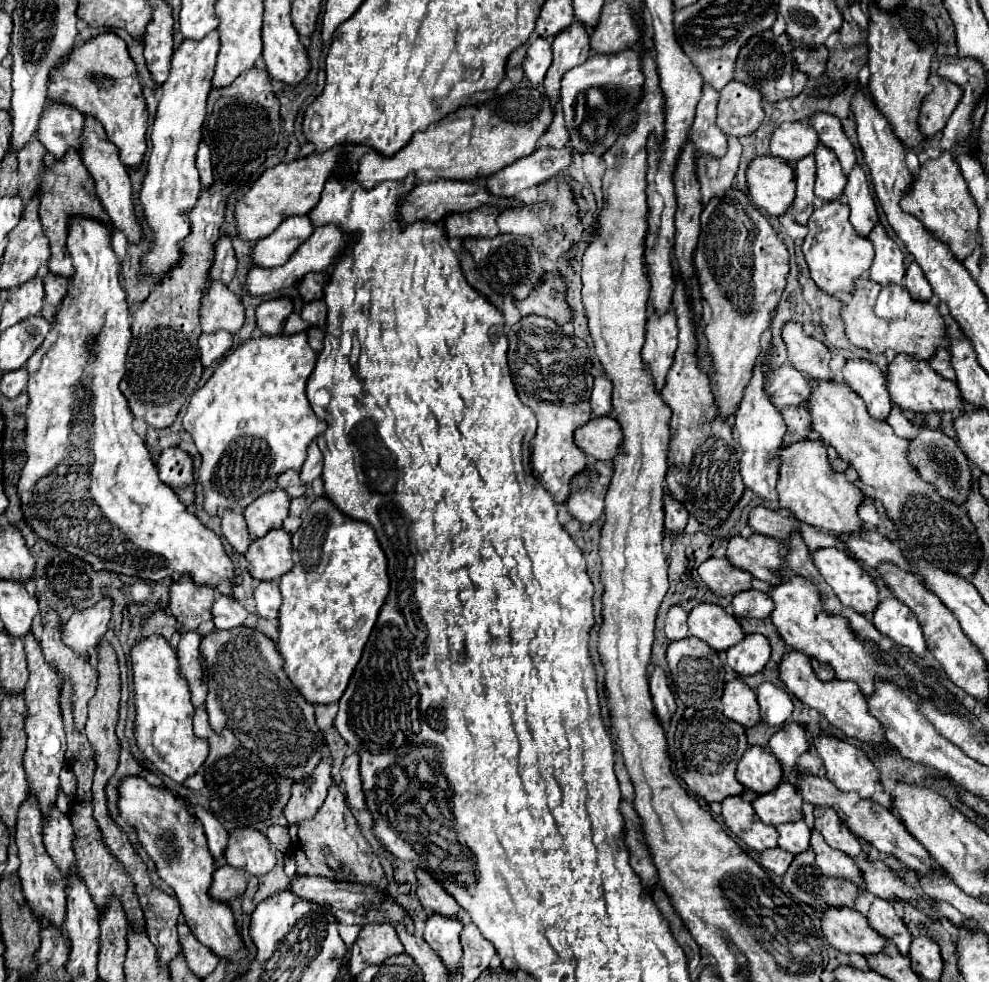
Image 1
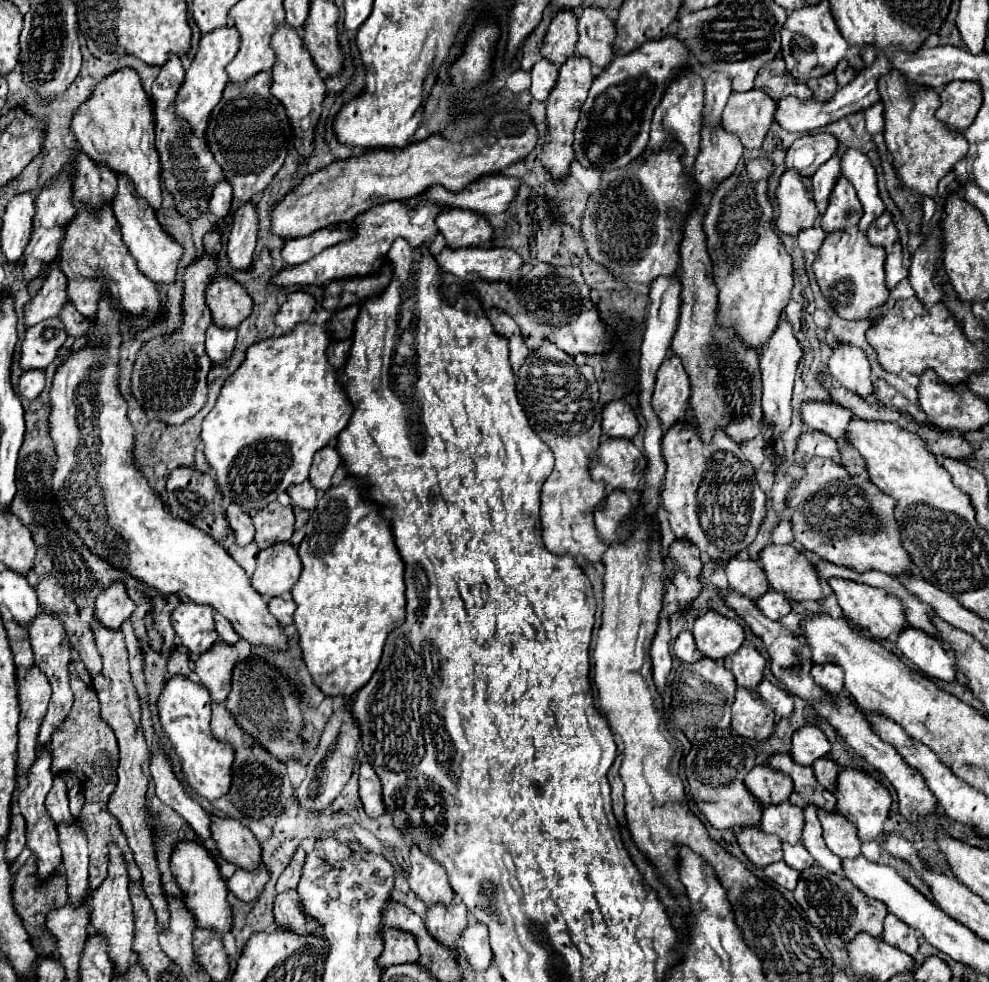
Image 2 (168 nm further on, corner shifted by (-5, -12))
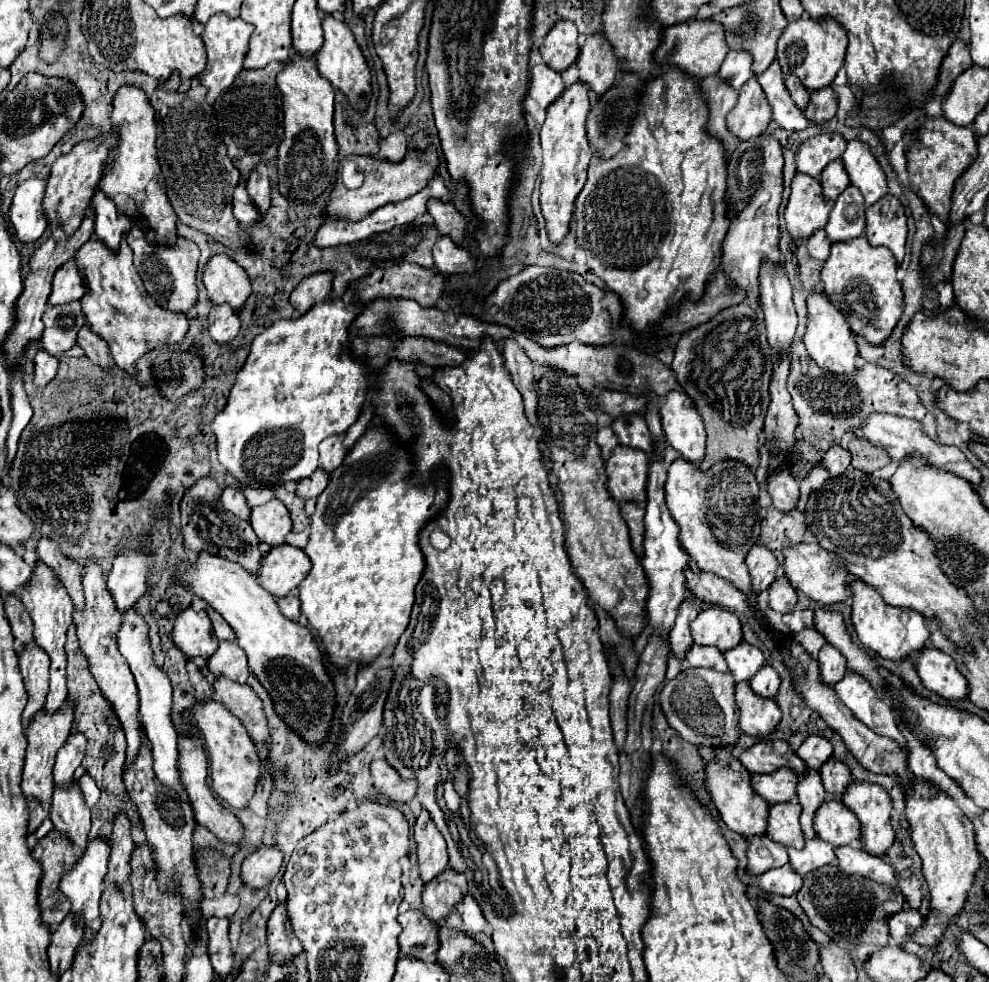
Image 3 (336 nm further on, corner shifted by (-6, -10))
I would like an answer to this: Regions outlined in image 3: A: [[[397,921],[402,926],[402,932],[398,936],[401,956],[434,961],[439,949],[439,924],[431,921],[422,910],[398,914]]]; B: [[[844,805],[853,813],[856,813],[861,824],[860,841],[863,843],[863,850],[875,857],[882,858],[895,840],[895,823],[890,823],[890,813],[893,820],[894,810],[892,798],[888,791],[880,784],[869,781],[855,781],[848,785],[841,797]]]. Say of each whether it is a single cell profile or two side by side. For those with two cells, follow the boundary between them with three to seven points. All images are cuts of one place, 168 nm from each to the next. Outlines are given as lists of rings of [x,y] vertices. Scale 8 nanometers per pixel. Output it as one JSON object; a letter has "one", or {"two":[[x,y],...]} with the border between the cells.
{"A":"one","B":"one"}

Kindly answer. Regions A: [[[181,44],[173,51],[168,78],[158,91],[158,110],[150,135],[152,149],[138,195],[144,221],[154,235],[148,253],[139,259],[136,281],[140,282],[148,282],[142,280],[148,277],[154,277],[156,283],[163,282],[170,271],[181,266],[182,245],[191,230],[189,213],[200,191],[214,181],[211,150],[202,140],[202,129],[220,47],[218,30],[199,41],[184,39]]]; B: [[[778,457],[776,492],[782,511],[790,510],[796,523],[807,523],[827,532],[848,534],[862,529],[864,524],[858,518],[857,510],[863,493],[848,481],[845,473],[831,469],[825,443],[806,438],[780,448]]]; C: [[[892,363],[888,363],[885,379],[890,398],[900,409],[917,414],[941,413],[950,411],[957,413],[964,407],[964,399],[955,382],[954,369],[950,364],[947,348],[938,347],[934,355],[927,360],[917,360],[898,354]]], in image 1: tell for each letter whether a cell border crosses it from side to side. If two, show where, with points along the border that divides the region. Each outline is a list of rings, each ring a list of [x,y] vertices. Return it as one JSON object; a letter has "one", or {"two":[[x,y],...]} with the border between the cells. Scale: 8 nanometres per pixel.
{"A":{"two":[[201,139],[197,145],[194,163],[198,172],[199,183],[203,187]]},"B":"one","C":{"two":[[927,360],[927,364],[934,371],[944,378],[954,381]]}}

